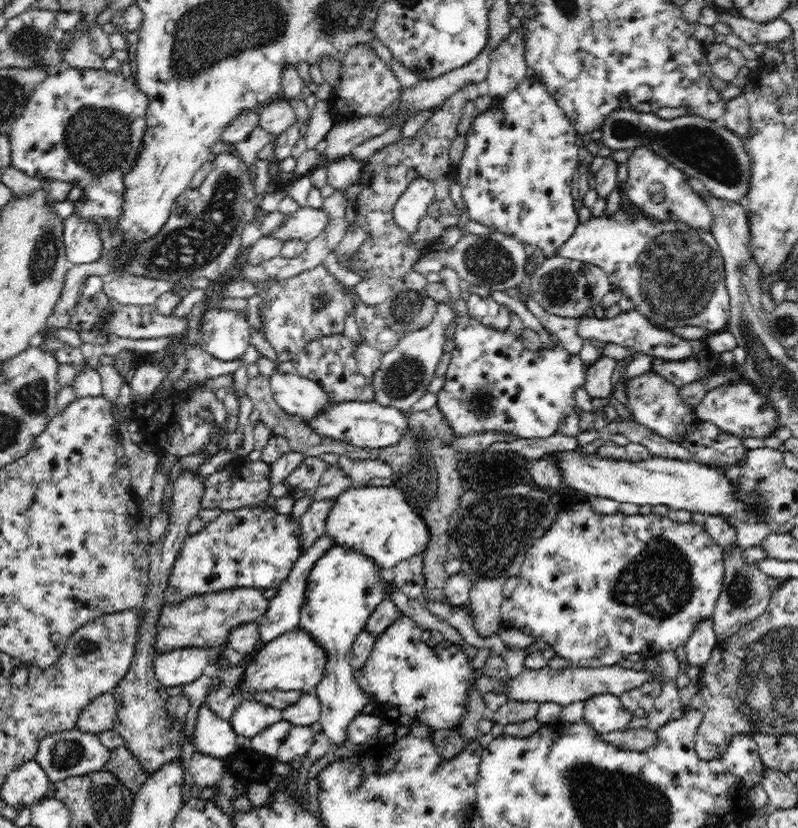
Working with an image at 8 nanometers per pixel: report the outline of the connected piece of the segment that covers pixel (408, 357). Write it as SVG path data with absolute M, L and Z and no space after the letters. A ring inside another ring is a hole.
M442 268L437 273L440 282L445 284L450 293L450 300L437 303L432 322L426 328L408 332L401 340L398 340L396 347L381 356L380 366L376 368L374 376L369 379L374 391L374 400L381 405L392 406L401 411L408 410L414 402L418 402L420 397L424 396L424 390L434 378L434 370L438 366L438 360L442 358L442 348L448 340L445 337L446 328L454 323L453 304L458 298L457 283L461 280L454 269Z

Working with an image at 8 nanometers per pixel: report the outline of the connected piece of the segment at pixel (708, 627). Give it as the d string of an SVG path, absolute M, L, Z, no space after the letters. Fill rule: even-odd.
M712 619L703 620L684 645L690 673L698 672L706 665L708 659L713 658L713 650L719 642L720 640L714 633L714 627L712 627Z

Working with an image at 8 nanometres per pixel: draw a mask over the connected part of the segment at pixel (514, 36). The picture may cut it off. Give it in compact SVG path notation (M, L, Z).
M514 28L491 52L488 83L488 97L502 98L527 78L524 41L520 29Z

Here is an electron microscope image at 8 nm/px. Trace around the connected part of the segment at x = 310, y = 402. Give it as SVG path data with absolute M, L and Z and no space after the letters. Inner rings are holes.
M275 371L269 383L279 410L300 417L306 424L336 404L318 383L298 374Z

